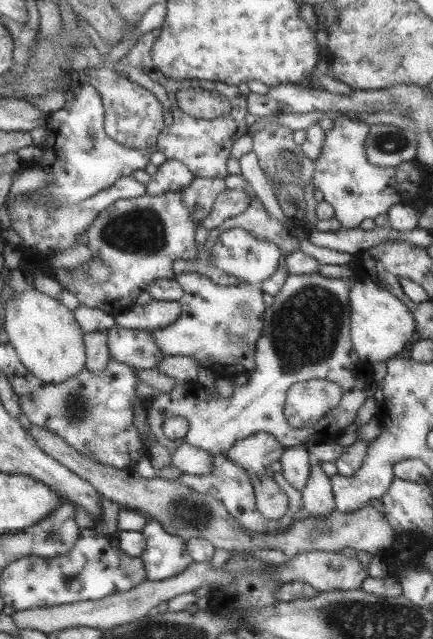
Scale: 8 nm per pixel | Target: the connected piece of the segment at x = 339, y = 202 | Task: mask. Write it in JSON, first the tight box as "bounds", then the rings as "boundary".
{"bounds":[313,116,401,228],"boundary":[[[341,116],[333,122],[333,128],[326,131],[325,142],[316,160],[313,175],[314,186],[324,195],[324,200],[335,210],[334,217],[343,228],[359,228],[364,219],[375,219],[387,213],[391,205],[401,202],[401,185],[394,177],[395,167],[381,167],[368,161],[364,142],[370,125],[363,120]]]}

